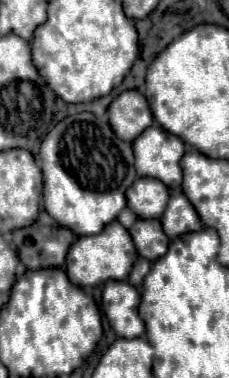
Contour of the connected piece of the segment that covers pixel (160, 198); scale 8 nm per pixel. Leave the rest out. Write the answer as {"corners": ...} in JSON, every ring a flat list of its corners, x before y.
{"corners":[[148,177,136,179,136,183,126,191,128,209,140,219,158,219,164,213,168,197,168,187,158,179]]}

